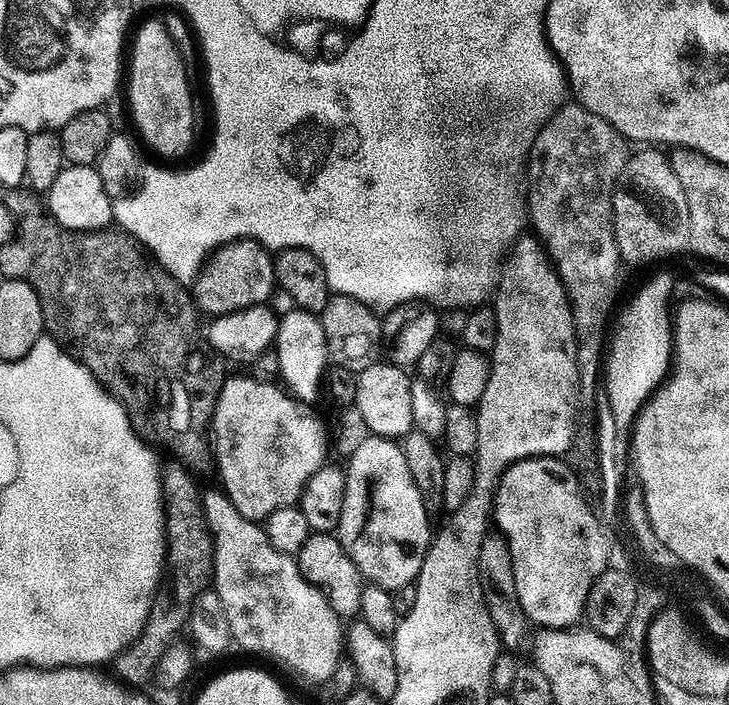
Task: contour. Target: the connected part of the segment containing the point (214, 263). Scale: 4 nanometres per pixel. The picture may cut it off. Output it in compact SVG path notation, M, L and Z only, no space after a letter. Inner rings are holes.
M234 240L217 248L201 268L194 281L194 303L208 318L225 316L255 304L268 304L272 289L276 287L276 275L269 249L256 240Z

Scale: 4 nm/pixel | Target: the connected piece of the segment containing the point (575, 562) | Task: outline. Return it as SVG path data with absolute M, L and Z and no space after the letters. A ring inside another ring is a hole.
M530 456L527 460L518 460L504 471L504 477L500 479L494 497L494 524L508 541L510 558L514 562L514 586L518 586L518 602L529 621L540 628L571 628L570 622L576 620L576 612L581 612L580 604L584 604L584 592L588 592L592 576L596 576L596 572L600 572L600 567L604 564L604 536L600 536L600 531L596 529L598 518L594 518L592 507L582 491L581 482L579 484L576 481L575 474L563 464L564 462L554 456Z

